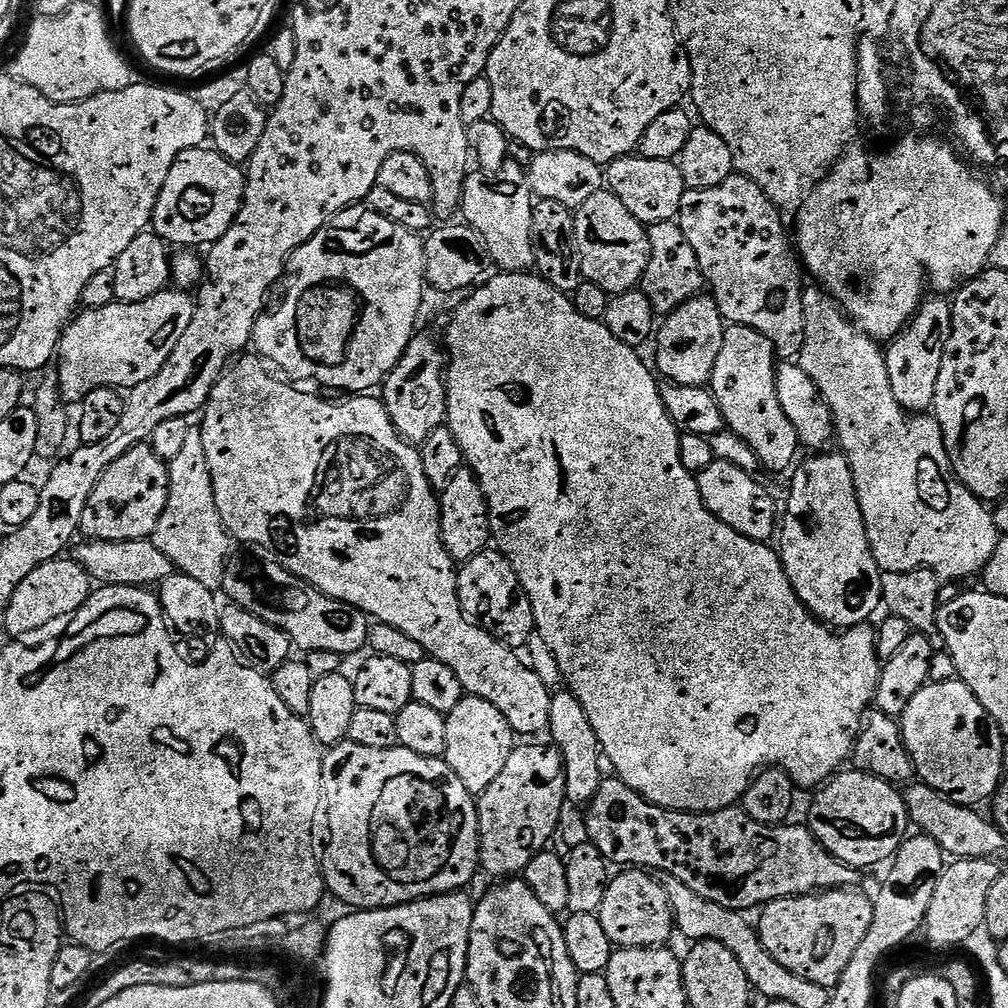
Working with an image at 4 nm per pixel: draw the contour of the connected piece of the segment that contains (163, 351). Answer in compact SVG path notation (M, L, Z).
M165 290L146 298L142 302L125 304L117 302L105 308L90 308L81 311L69 323L60 338L58 349L58 371L60 377L60 395L65 401L83 401L94 390L99 388L115 388L131 390L142 382L154 378L162 370L162 366L174 354L174 346L182 342L182 334L186 334L186 326L194 322L197 301L192 300L187 291Z

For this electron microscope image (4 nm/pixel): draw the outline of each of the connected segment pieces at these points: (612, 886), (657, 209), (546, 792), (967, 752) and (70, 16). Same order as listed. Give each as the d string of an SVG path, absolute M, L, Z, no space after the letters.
M620 870L608 881L606 898L598 913L606 938L616 948L658 948L674 936L672 902L655 875L644 870Z
M641 154L619 156L607 165L606 184L615 196L622 198L622 204L630 210L630 214L634 214L634 218L638 218L645 226L676 220L686 195L684 170L679 163L658 161Z
M524 742L510 754L510 762L506 762L506 770L490 782L490 786L478 796L478 811L480 813L480 862L484 868L496 878L519 877L538 853L545 851L560 824L560 815L566 809L566 774L564 773L564 756L559 748L551 743Z
M959 678L940 680L924 685L910 706L906 706L903 716L899 717L900 729L904 732L904 741L912 755L912 766L915 775L936 792L941 792L955 804L980 806L983 800L991 801L995 797L1004 776L1004 740L1006 733L990 718L990 714L978 702L978 698Z
M73 2L61 16L40 16L28 28L28 37L16 56L10 69L11 75L22 84L29 84L34 90L50 98L55 104L75 104L97 96L100 92L117 92L129 88L134 83L132 68L124 61L124 56L112 45L104 12L96 4Z

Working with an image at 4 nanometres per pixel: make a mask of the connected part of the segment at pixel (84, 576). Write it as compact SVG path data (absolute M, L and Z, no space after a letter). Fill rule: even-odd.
M57 558L38 566L32 571L30 578L26 578L26 582L22 582L18 590L14 590L8 613L2 622L2 628L12 635L9 637L28 638L31 632L40 632L43 628L50 627L55 620L67 621L88 601L94 591L92 577L75 559L64 559Z

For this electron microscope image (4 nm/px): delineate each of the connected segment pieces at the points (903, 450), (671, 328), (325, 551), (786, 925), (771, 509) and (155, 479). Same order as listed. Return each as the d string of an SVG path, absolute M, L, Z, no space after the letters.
M824 298L824 301L816 308L816 313L809 315L806 320L804 329L804 350L798 357L798 363L802 370L806 370L806 374L810 374L810 378L814 378L814 382L818 386L824 400L832 408L832 417L836 419L836 428L838 435L838 444L845 456L848 458L849 464L852 465L852 473L854 474L854 486L858 494L858 502L860 509L864 515L866 522L866 534L870 538L870 544L874 550L874 558L878 562L878 566L884 572L913 572L919 568L931 568L941 581L948 580L964 580L967 576L983 573L988 563L992 560L992 555L996 553L996 548L1000 544L1000 531L996 529L996 523L992 517L992 512L987 508L985 501L981 500L971 492L960 477L957 476L952 459L948 453L948 448L944 445L944 435L940 429L940 423L937 422L935 415L932 414L913 414L906 408L900 407L898 398L894 396L894 390L890 386L890 374L888 373L888 362L886 352L877 341L871 336L865 334L862 329L857 328L847 315L842 311L839 304L831 299Z
M701 294L663 317L654 337L656 364L665 381L682 386L705 387L714 374L714 364L724 346L726 321L711 295Z
M241 355L220 377L202 412L202 417L204 416L202 435L206 446L206 456L212 470L216 505L218 514L225 528L228 529L228 535L233 541L239 543L241 540L244 544L261 544L262 547L269 548L272 551L269 553L275 554L285 568L290 569L298 578L309 580L318 590L322 590L322 594L347 604L353 604L355 608L363 610L373 621L394 626L402 630L402 634L414 638L414 642L418 642L418 646L422 646L422 650L431 659L446 662L446 666L450 666L450 670L458 674L458 682L462 682L467 695L482 698L490 702L490 706L498 706L498 710L502 710L506 722L510 722L517 737L536 738L539 737L536 736L539 732L547 733L553 693L548 692L543 678L534 669L527 668L516 657L519 655L513 649L501 640L495 640L489 632L464 615L464 607L460 605L458 598L458 564L446 550L440 533L440 501L426 478L426 470L419 451L400 437L383 399L376 397L375 400L375 395L372 394L352 394L347 398L340 398L344 400L335 404L334 401L323 400L322 397L315 396L312 392L299 392L296 389L299 387L277 375L270 367L269 361L263 356L248 355Z
M838 888L811 896L787 896L785 900L765 904L759 913L760 924L758 920L760 941L786 970L823 988L835 989L876 917L873 897L860 891Z
M715 460L706 470L698 474L700 493L704 505L713 512L726 526L730 526L738 534L751 540L768 542L778 532L778 508L776 500L756 481L757 477L751 472L738 466L730 466L730 462Z
M145 442L126 450L114 466L102 474L94 494L90 494L88 510L82 514L80 532L88 540L146 540L151 538L158 526L158 518L166 510L170 494L168 464Z

